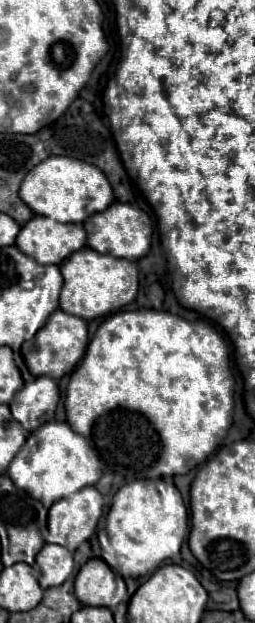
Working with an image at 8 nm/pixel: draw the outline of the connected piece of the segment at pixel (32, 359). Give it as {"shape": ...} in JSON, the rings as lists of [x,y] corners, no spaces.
{"shape":[[[55,310],[51,314],[51,320],[47,320],[47,324],[31,340],[23,342],[21,352],[23,352],[29,372],[33,376],[51,376],[53,380],[59,380],[61,376],[69,374],[77,366],[77,362],[85,354],[87,342],[89,342],[87,340],[87,324],[73,314]]]}

